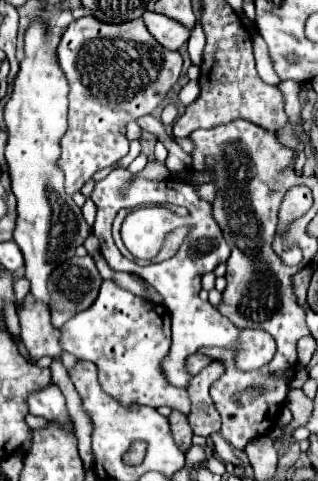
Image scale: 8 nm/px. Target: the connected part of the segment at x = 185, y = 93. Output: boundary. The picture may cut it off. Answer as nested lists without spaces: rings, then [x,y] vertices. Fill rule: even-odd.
[[[190,80],[190,82],[178,92],[178,102],[180,102],[182,106],[188,106],[188,104],[192,104],[192,102],[198,98],[198,94],[200,94],[198,82],[196,82],[196,80]]]

